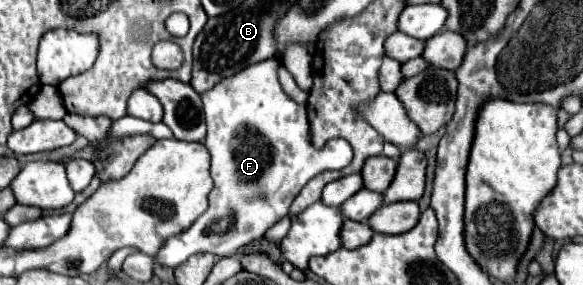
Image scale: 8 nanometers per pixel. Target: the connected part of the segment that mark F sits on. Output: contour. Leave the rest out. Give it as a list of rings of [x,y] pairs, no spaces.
[[[270,58],[270,60],[264,60],[264,62],[252,64],[250,68],[244,68],[242,72],[238,72],[238,74],[226,78],[226,80],[220,80],[212,90],[208,90],[208,92],[202,94],[204,112],[206,112],[206,126],[208,126],[204,146],[208,148],[208,152],[210,152],[210,156],[212,156],[212,180],[214,180],[214,188],[212,188],[212,192],[210,192],[210,196],[208,196],[210,206],[208,206],[208,210],[206,210],[186,232],[178,234],[178,236],[172,236],[170,240],[166,240],[166,244],[162,244],[162,248],[160,248],[158,254],[154,256],[158,264],[162,264],[162,266],[166,266],[166,268],[176,268],[176,266],[180,266],[182,262],[186,262],[190,256],[200,254],[200,252],[210,252],[210,254],[214,254],[214,256],[218,256],[218,258],[220,258],[220,256],[232,256],[238,248],[242,248],[242,246],[262,237],[268,228],[272,228],[272,224],[276,224],[278,220],[282,220],[282,216],[288,216],[292,200],[298,196],[298,192],[302,190],[302,186],[304,186],[310,178],[314,178],[314,176],[316,176],[318,172],[322,172],[322,170],[338,170],[338,168],[344,168],[344,166],[352,160],[352,148],[350,148],[344,140],[332,140],[332,142],[328,142],[322,150],[316,150],[316,148],[308,142],[306,106],[298,106],[292,98],[286,96],[286,92],[282,90],[280,82],[278,82],[278,74],[276,74],[278,66],[280,66],[280,60],[278,60],[278,58]]]

